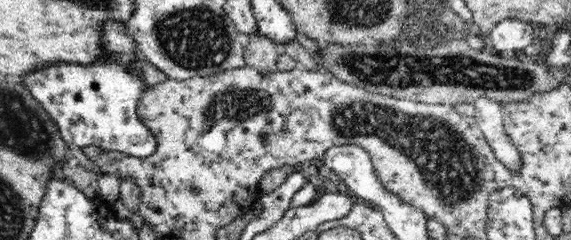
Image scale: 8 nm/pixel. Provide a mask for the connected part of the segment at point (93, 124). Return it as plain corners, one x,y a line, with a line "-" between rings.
115,24
115,28
107,28
107,41
103,41
103,43
107,45
107,55
109,55
107,60
101,58
99,62
89,66
79,66
79,64
73,63
49,64
43,70
23,76
24,83
29,87
34,99
39,101
53,117
62,133
62,139
69,146
83,148
99,145
107,152
117,151
139,158
151,156
158,143
157,137
142,123
142,120
139,120
139,115
136,113
139,98
147,88
143,86
143,82
140,82
139,78
130,74
130,70
128,70
128,60
135,55
140,55
138,44
133,38
131,30
128,28
127,32
123,32
123,28
119,28
119,24

